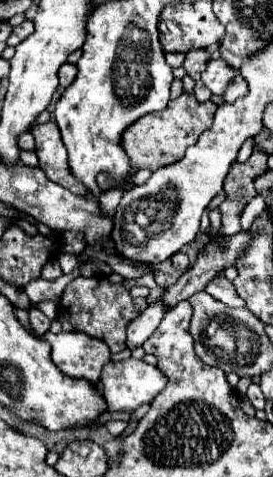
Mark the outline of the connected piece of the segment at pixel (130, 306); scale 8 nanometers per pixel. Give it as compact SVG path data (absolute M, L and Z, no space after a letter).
M76 277L70 281L58 301L58 317L70 321L76 331L102 339L112 353L120 353L126 349L126 325L134 317L138 317L148 307L146 299L138 297L136 303L130 297L130 291L124 285L114 285L108 277Z

